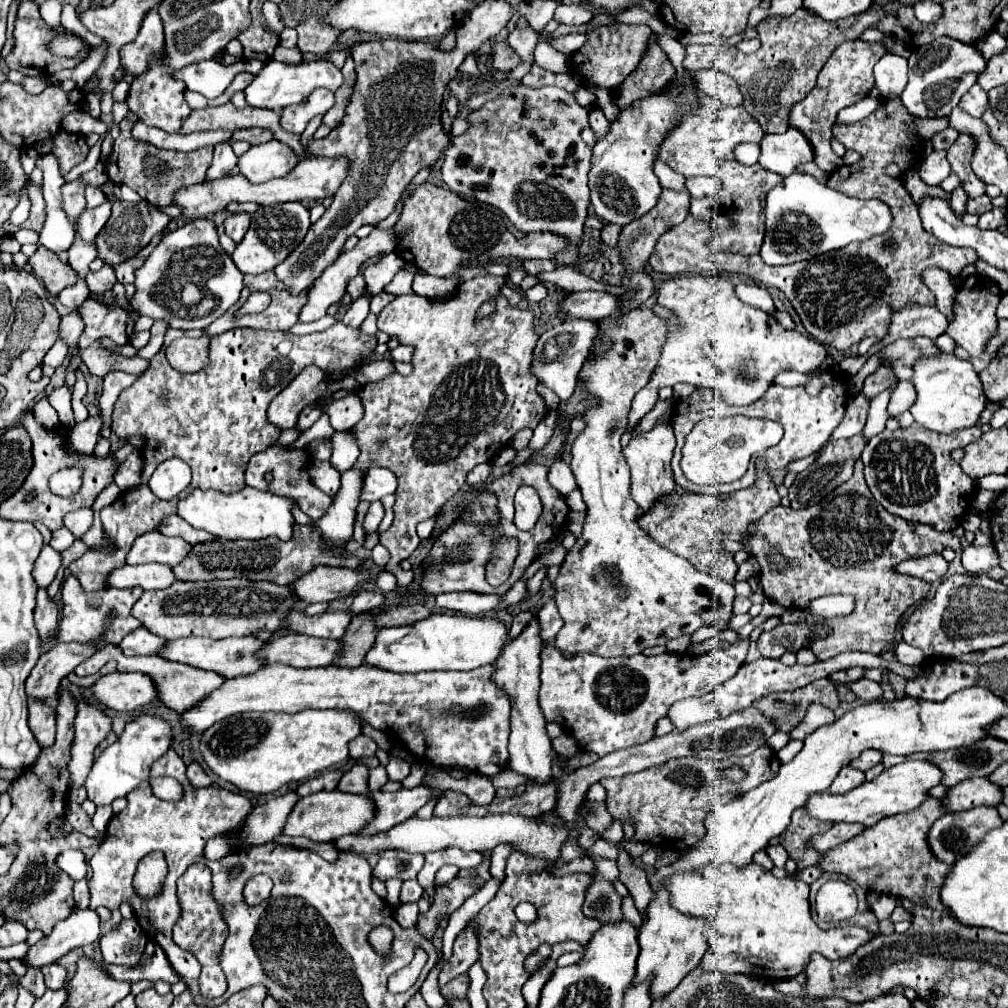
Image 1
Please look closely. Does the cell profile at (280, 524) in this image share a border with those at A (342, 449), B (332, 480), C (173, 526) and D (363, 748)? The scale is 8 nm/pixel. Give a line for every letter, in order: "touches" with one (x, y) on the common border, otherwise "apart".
A: apart
B: apart
C: touches (195, 527)
D: apart

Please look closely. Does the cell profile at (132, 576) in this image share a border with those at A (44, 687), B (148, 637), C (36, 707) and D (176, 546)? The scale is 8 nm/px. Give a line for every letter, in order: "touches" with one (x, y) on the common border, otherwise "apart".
A: apart
B: apart
C: apart
D: touches (150, 562)

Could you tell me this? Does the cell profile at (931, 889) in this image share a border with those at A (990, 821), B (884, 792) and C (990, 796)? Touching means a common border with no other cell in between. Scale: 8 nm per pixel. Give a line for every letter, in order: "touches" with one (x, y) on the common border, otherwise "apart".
A: touches (930, 845)
B: touches (908, 812)
C: touches (944, 805)

